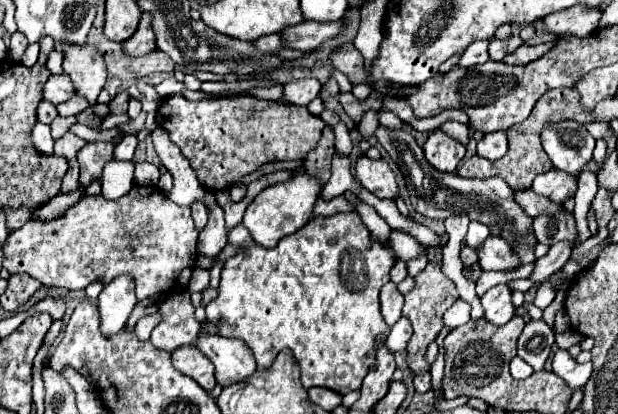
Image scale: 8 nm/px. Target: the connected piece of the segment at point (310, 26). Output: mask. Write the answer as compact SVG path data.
M303 20L297 26L287 26L281 30L281 40L285 42L285 48L295 50L315 50L323 40L333 38L343 28L343 22L309 22Z

